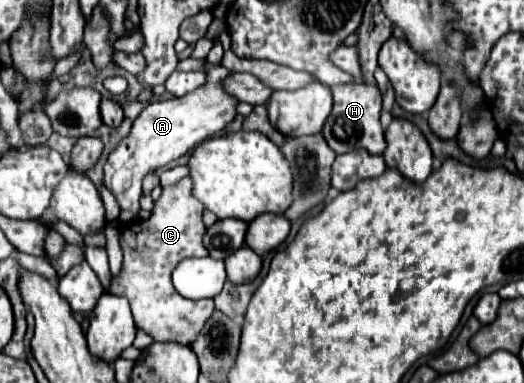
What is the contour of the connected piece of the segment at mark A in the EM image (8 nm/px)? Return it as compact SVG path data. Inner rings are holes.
M218 65L206 75L206 87L198 87L184 97L148 103L136 117L130 133L110 151L104 165L104 185L112 191L122 209L140 211L138 199L142 195L142 179L148 173L168 165L170 161L178 161L182 155L198 147L204 139L222 131L234 119L238 101L230 97L220 83L226 75L230 75L230 71Z

